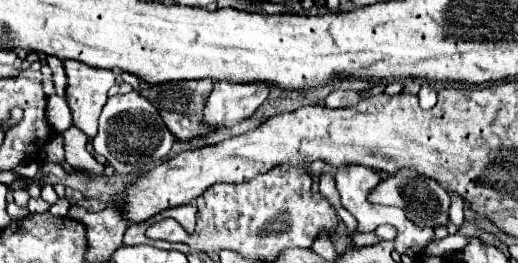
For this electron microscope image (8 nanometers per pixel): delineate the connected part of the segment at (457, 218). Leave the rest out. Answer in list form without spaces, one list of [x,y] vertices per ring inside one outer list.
[[[450,193],[452,205],[450,205],[450,221],[460,227],[464,221],[464,199],[458,193]]]

